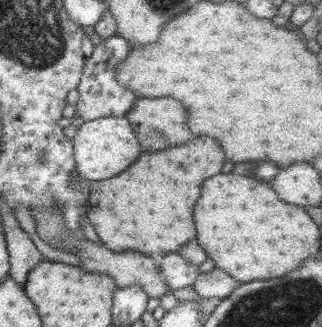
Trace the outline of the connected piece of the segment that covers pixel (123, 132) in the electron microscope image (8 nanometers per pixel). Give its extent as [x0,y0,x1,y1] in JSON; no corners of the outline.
[72,117,142,181]

